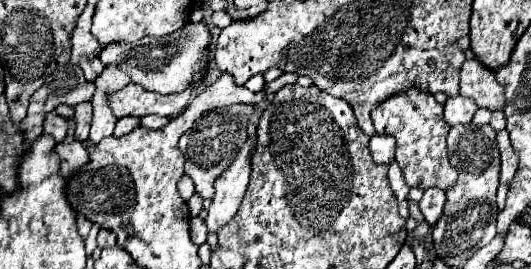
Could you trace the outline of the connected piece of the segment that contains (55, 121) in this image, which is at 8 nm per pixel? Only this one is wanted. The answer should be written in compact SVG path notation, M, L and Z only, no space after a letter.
M49 112L45 116L43 134L49 134L49 136L55 138L55 142L61 142L65 138L65 134L67 134L67 122L61 116L57 116L55 112Z

